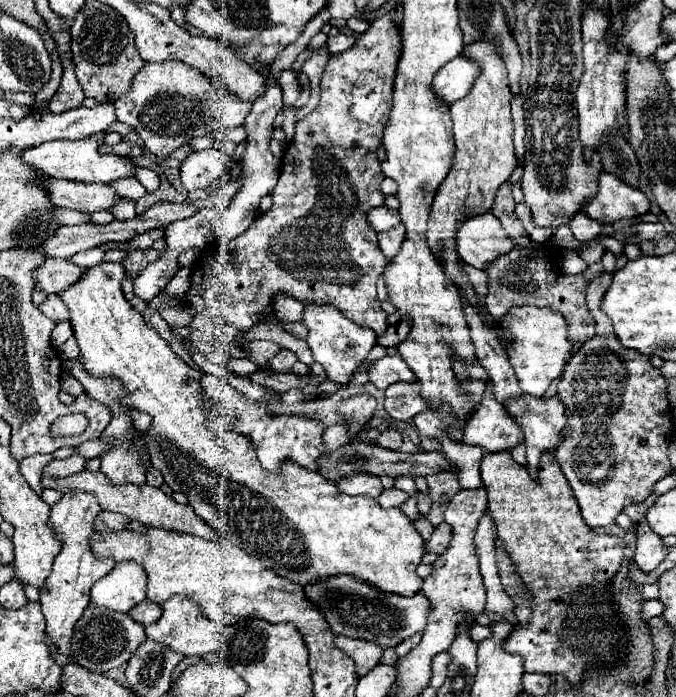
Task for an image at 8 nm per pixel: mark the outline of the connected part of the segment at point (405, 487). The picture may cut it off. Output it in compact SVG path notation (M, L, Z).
M399 476L394 479L394 486L406 492L409 496L414 495L417 492L417 488L414 480L409 476Z

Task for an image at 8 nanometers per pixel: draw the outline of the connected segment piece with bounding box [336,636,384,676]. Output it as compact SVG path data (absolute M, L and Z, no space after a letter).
M336 636L336 646L344 650L354 662L356 662L356 674L364 676L368 670L372 670L382 656L382 646L374 644L372 640L358 640L348 636Z

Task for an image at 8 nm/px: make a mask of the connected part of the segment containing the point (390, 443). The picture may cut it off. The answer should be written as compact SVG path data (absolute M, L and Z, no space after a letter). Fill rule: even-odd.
M384 430L384 432L380 432L380 434L376 436L374 442L376 442L378 446L382 446L382 448L398 450L400 444L402 444L402 436L400 436L400 432L396 432L396 430Z

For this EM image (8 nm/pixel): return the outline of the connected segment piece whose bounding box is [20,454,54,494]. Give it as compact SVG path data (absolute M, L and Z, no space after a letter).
M35 454L22 459L22 462L20 462L20 470L22 470L24 478L32 486L32 490L38 492L38 494L42 494L42 490L44 490L42 484L40 484L40 480L42 480L42 470L46 468L46 464L50 460L54 460L52 454Z

